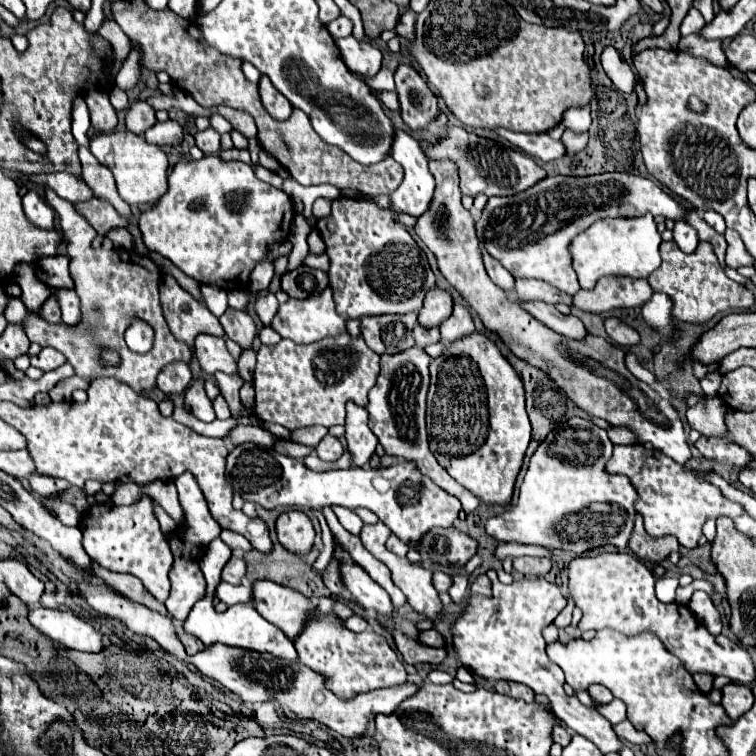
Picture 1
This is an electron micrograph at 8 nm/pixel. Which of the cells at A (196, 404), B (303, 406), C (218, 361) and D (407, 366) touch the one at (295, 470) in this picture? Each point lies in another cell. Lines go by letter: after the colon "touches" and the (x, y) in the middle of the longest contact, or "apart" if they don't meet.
A: apart
B: apart
C: apart
D: touches (434, 482)

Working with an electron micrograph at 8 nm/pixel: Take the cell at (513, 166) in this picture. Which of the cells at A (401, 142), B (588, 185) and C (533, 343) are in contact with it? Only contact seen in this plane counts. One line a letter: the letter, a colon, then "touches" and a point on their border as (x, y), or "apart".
A: touches (424, 151)
B: touches (519, 192)
C: touches (457, 170)

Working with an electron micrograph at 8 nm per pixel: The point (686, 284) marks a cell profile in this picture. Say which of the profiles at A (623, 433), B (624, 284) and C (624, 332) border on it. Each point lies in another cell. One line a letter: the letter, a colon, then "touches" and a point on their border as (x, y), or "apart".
A: apart
B: touches (649, 284)
C: apart

